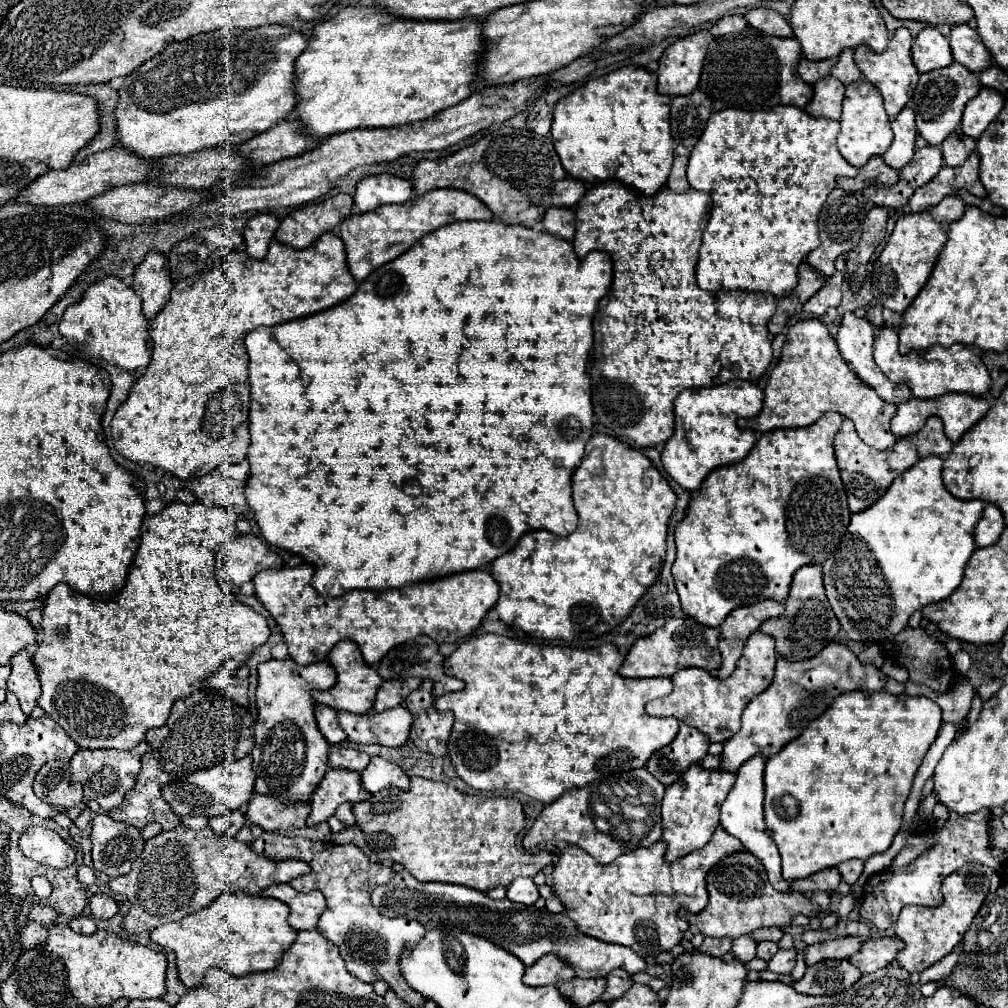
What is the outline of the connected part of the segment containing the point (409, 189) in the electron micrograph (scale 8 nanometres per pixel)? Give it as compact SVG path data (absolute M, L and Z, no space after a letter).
M393 174L367 176L357 184L355 206L359 212L371 212L383 204L405 202L413 196L413 186L409 180L403 180Z

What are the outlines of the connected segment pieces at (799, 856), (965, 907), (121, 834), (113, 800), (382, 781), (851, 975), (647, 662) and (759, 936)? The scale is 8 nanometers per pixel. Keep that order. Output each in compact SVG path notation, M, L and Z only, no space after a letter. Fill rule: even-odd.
M855 690L855 692L845 692L841 694L823 714L821 718L813 720L803 732L801 736L797 736L795 740L791 740L791 744L787 744L783 748L783 752L777 752L775 756L767 758L767 764L765 764L765 822L769 826L769 832L779 848L779 854L781 854L781 872L783 872L783 878L787 882L791 880L799 880L799 878L807 878L819 870L825 870L825 868L835 868L839 866L841 862L847 862L847 860L867 860L871 858L873 854L881 854L885 852L895 834L899 832L901 828L901 816L903 816L903 806L905 806L905 800L911 792L911 782L915 778L915 772L917 768L921 766L929 746L933 744L933 740L937 738L939 732L939 706L927 698L919 698L919 696L907 696L907 694L901 694L901 696L893 696L885 690L881 692L863 692L863 690Z
M967 864L959 872L947 876L943 880L943 904L937 908L923 908L923 906L907 906L901 910L895 932L897 938L905 942L905 948L897 954L897 962L907 972L923 972L925 968L933 966L941 958L953 952L953 948L963 940L963 934L967 932L969 924L973 922L975 914L979 912L987 892L989 892L989 874L991 868L985 868L981 864Z
M97 814L93 818L89 838L93 842L93 870L109 878L127 874L145 844L141 830L117 822L107 814Z
M139 742L131 750L77 750L71 758L71 774L75 782L83 784L85 802L97 800L103 810L111 810L119 806L125 794L135 786L135 776L141 768L141 756L149 752L147 742Z
M371 758L369 766L361 772L361 782L363 782L363 788L371 794L385 788L399 788L399 790L409 788L407 774L385 758Z
M825 960L825 964L807 968L803 980L799 980L793 988L799 994L833 996L849 990L859 978L861 972L853 964L849 964L849 960Z
M687 618L679 632L667 634L663 628L655 630L651 636L639 638L627 652L625 662L619 668L619 674L625 678L655 678L655 676L673 676L681 668L703 668L713 672L721 666L721 656L717 650L719 628L707 628Z
M763 928L763 930L755 930L751 936L753 936L757 942L759 942L759 940L779 942L781 936L783 936L783 930L779 930L779 928Z

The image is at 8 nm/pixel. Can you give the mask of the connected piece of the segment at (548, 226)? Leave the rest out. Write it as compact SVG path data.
M551 206L543 216L543 226L545 232L571 242L575 236L575 214L571 208Z

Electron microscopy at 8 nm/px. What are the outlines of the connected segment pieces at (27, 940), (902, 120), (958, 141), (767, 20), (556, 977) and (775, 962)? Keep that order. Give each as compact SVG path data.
M27 924L25 930L21 932L21 954L43 944L43 940L47 938L47 930L39 928L39 924Z
M903 108L899 116L891 122L895 140L889 146L889 150L883 154L883 160L895 168L901 170L915 154L915 138L917 138L917 128L915 128L915 114L911 108Z
M955 132L955 136L949 136L941 144L943 162L945 166L951 166L951 168L961 166L973 150L975 150L975 140L971 140L969 136L963 136L963 132Z
M753 8L745 14L745 20L749 22L749 26L769 34L769 36L779 36L779 38L791 38L791 26L789 22L775 10L771 8Z
M543 956L543 960L537 960L531 968L525 968L523 984L527 986L547 986L557 984L561 980L573 980L575 972L569 964L563 964L563 960L555 960L555 956Z
M779 950L767 964L771 972L777 974L791 974L791 970L795 968L795 950Z

